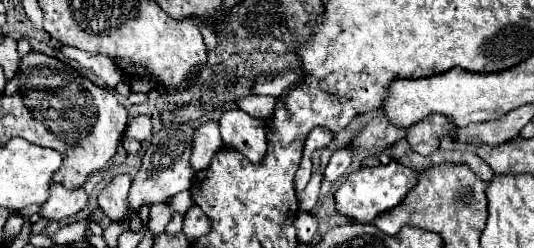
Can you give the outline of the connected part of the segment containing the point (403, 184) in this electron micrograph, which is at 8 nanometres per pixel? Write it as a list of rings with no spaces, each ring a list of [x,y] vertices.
[[[390,159],[386,167],[380,167],[380,165],[360,167],[352,171],[336,191],[334,195],[336,209],[358,223],[372,223],[382,211],[390,211],[392,207],[396,207],[404,199],[404,195],[408,195],[408,191],[416,185],[416,179],[418,179],[418,173],[410,167],[404,167],[396,159]]]

